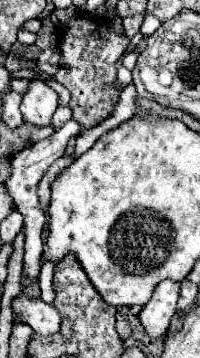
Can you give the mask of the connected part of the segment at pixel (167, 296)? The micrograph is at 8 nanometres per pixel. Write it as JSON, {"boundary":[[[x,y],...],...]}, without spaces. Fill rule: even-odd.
{"boundary":[[[173,280],[159,282],[151,300],[139,312],[139,320],[151,338],[163,336],[167,332],[169,322],[177,312],[179,290],[181,290],[181,282],[173,282]]]}

